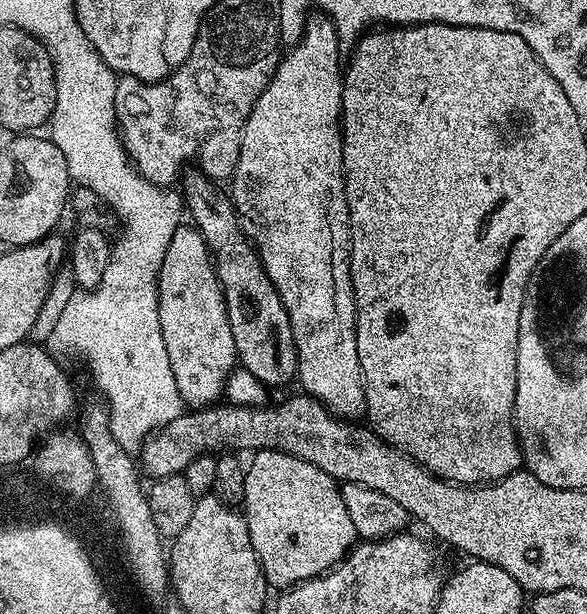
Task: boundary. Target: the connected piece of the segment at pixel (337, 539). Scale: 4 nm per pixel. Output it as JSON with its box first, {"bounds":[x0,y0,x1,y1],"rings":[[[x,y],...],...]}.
{"bounds":[241,448,357,590],"rings":[[[264,448],[250,457],[246,465],[245,494],[241,511],[247,517],[249,538],[259,559],[263,577],[272,589],[286,590],[302,580],[322,576],[346,557],[356,543],[357,537],[349,510],[345,510],[345,498],[340,481],[335,480],[325,470],[317,470],[301,458],[293,458],[284,452],[274,452]]]}

